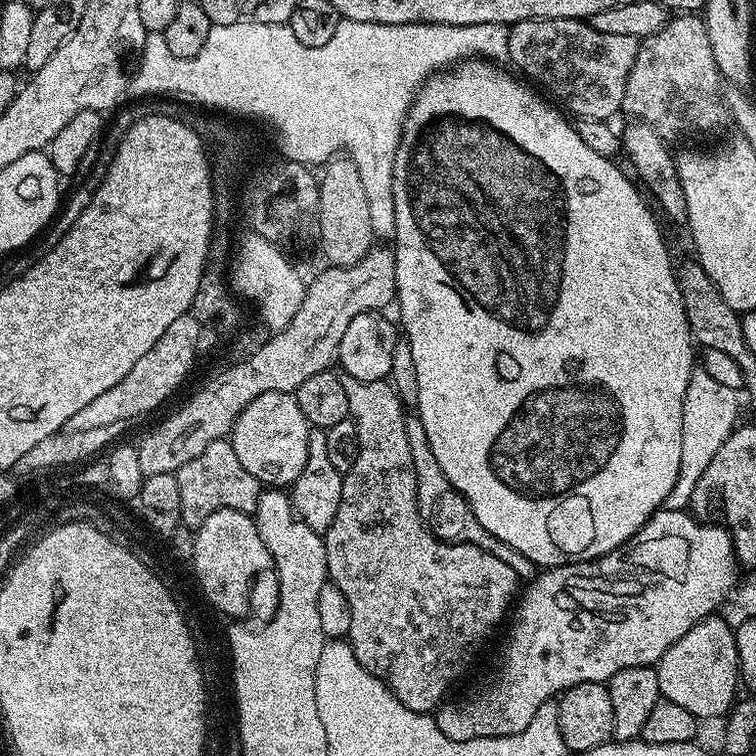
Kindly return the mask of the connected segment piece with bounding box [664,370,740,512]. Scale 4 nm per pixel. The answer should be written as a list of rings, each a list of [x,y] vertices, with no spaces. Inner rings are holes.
[[[694,370],[690,374],[690,386],[686,386],[686,402],[682,402],[682,463],[678,465],[678,482],[674,482],[674,490],[666,494],[664,508],[682,512],[691,505],[698,478],[702,478],[706,466],[710,466],[714,454],[718,454],[722,442],[726,442],[732,429],[737,427],[736,415],[740,412],[740,400],[736,396],[739,396],[737,389],[722,386],[703,370]]]

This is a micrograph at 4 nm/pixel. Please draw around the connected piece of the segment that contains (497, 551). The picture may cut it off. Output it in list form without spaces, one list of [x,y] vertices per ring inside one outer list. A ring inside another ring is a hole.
[[[405,415],[404,425],[406,426],[406,442],[410,442],[410,458],[414,458],[416,497],[424,525],[439,540],[444,540],[448,544],[473,544],[494,554],[494,558],[502,558],[502,562],[506,562],[506,566],[510,566],[510,570],[514,570],[517,581],[531,582],[535,580],[538,575],[536,564],[530,562],[530,558],[526,558],[526,554],[518,554],[518,550],[514,550],[514,546],[506,546],[506,542],[502,542],[502,538],[494,538],[494,534],[490,534],[490,530],[486,530],[486,526],[482,526],[482,522],[478,522],[478,518],[474,518],[474,510],[468,505],[468,499],[452,485],[450,478],[442,476],[442,466],[438,466],[438,462],[432,459],[430,438],[426,438],[426,430],[422,426],[419,415]]]

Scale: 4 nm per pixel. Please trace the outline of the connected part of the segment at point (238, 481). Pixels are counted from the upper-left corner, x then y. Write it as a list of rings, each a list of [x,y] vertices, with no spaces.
[[[231,439],[210,442],[210,446],[206,446],[206,450],[198,454],[198,458],[190,458],[190,462],[186,462],[186,466],[178,469],[174,475],[178,482],[178,490],[182,493],[180,519],[185,529],[200,528],[202,522],[210,518],[210,514],[223,508],[249,514],[256,511],[262,485],[258,478],[254,478],[254,474],[250,474],[250,470],[243,468],[238,454],[234,454]]]

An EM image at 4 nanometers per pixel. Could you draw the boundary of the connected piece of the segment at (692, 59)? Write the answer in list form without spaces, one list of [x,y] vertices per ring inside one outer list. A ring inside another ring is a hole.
[[[676,14],[666,26],[662,26],[662,30],[642,41],[638,58],[634,58],[634,70],[630,70],[630,78],[626,80],[623,111],[629,112],[632,120],[641,120],[654,126],[665,142],[688,140],[699,132],[712,132],[722,127],[724,122],[727,123],[729,108],[720,84],[722,75],[714,62],[707,23],[696,14]]]

